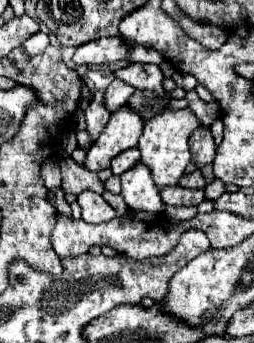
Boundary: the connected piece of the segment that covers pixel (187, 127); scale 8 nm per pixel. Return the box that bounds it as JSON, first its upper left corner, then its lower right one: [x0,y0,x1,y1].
[138,108,200,188]

